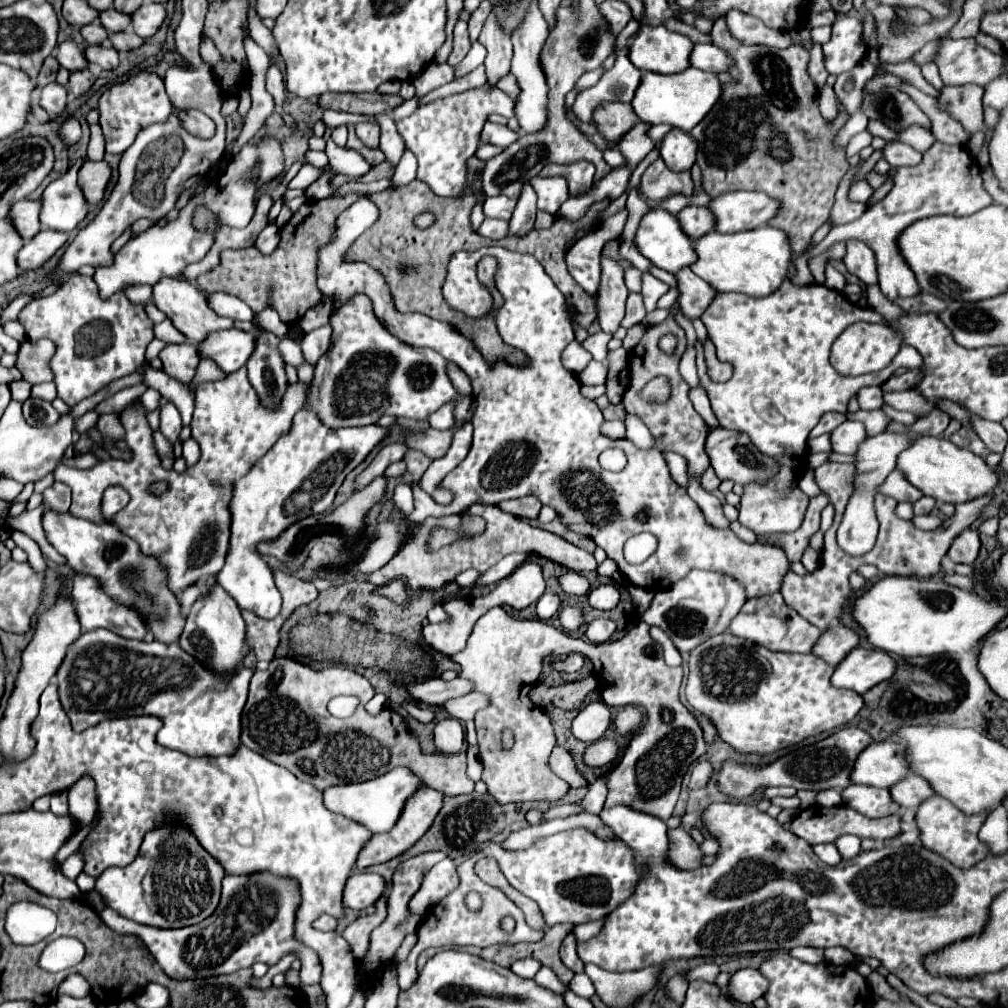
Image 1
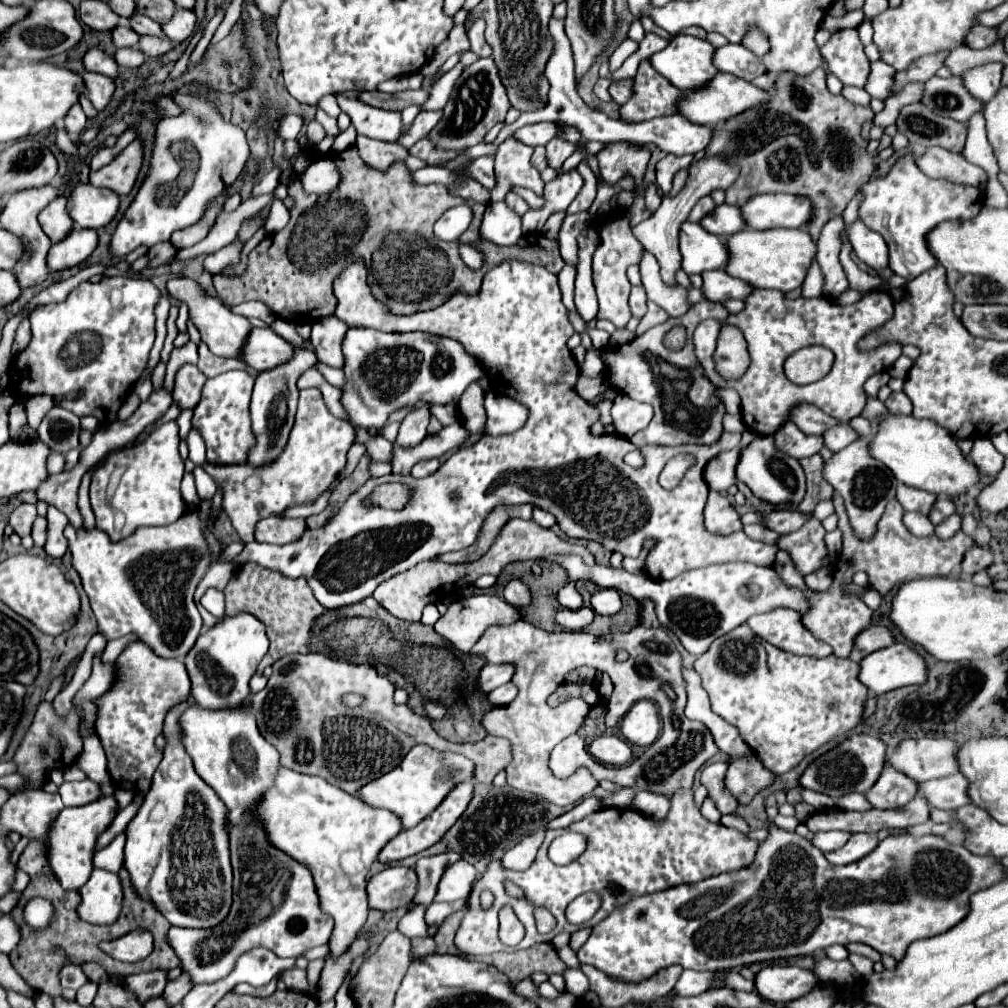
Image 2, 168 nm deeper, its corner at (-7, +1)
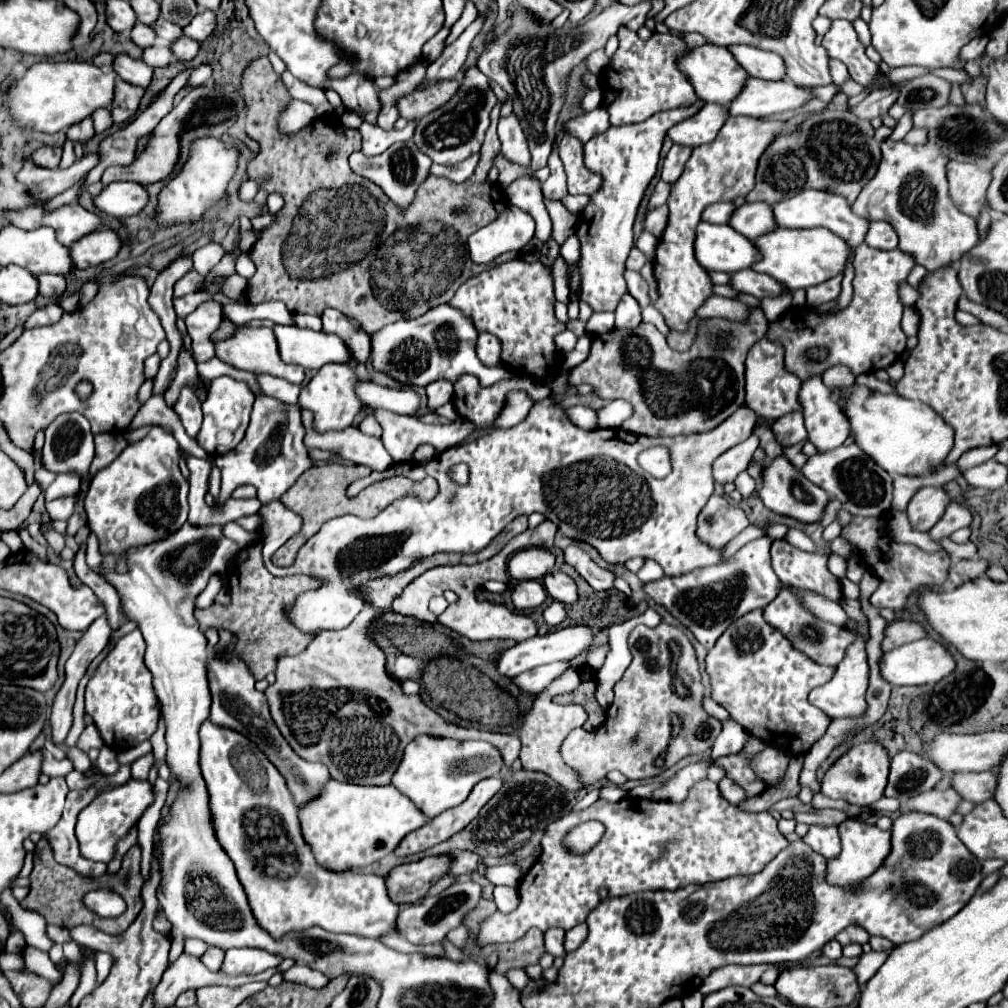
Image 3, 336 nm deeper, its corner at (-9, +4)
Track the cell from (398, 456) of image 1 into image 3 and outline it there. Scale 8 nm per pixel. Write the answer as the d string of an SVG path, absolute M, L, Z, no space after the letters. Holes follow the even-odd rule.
M439 379L427 385L427 401L431 409L437 409L439 405L449 403L453 397L453 383L447 379Z

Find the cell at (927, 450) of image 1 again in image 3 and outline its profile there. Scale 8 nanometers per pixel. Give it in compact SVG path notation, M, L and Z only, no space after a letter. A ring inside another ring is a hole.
M851 385L841 393L833 391L843 413L849 419L855 443L871 455L885 471L897 475L923 475L939 467L953 447L951 427L931 407L919 401L909 401L897 393L883 395L865 385Z

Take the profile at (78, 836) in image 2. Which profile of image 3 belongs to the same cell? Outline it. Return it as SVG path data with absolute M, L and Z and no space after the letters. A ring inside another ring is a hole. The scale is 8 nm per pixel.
M129 779L127 783L107 789L103 795L99 795L93 803L89 803L79 813L79 819L77 819L75 831L77 831L77 839L83 855L101 863L111 863L115 859L117 841L123 839L137 825L137 821L141 819L145 809L153 803L153 799L155 799L153 785L141 779Z

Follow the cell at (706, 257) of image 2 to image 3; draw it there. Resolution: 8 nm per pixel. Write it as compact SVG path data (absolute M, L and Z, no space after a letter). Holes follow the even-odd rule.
M701 223L697 227L695 257L707 271L735 273L749 269L761 259L759 249L729 225Z

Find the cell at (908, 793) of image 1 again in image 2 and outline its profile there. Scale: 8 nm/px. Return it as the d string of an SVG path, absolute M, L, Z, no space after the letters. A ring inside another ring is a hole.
M959 772L919 784L919 796L923 796L929 806L941 810L957 810L969 804L965 790L967 790L967 782L965 776L961 776Z

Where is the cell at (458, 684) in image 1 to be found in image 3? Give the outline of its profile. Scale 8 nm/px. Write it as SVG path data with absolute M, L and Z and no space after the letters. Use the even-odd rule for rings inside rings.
M577 625L577 627L567 627L567 629L559 629L555 633L549 633L549 635L543 635L543 637L535 637L535 639L527 639L511 649L507 649L501 657L499 657L499 663L497 663L497 669L499 673L507 675L507 677L517 677L521 675L523 671L529 671L529 669L535 669L539 665L547 665L547 663L553 663L553 661L563 661L563 659L573 659L575 655L579 655L583 649L591 647L595 643L595 633L597 629L595 627L589 627L589 625Z

